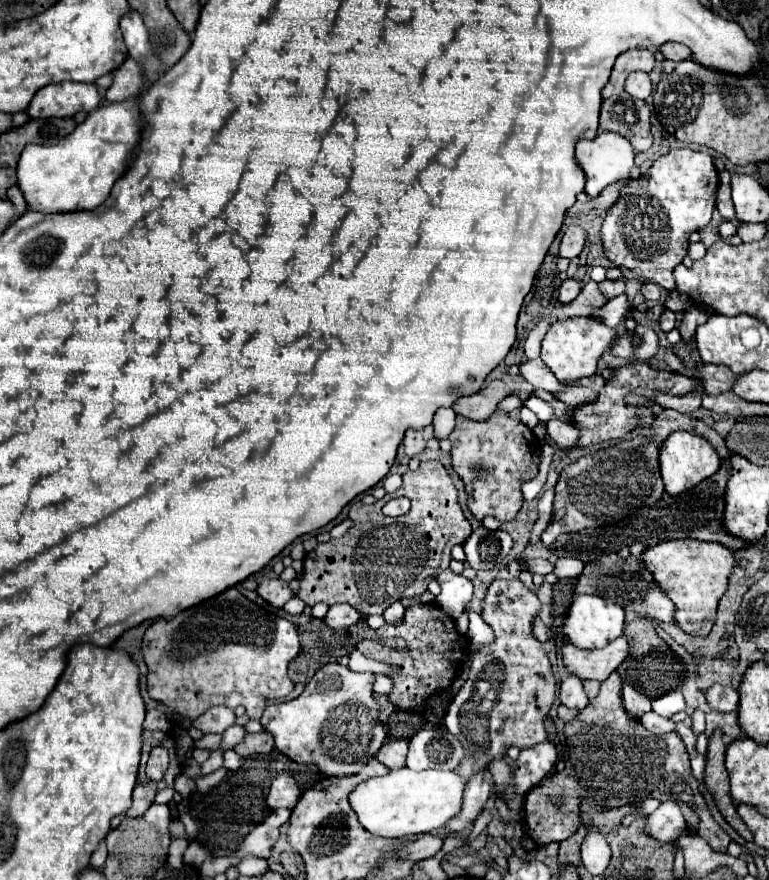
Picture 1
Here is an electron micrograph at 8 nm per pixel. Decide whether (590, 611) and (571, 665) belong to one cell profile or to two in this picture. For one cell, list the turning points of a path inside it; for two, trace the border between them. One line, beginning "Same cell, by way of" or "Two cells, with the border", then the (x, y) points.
Two cells, with the border (566, 641), (573, 643), (580, 649), (601, 649), (623, 634)

